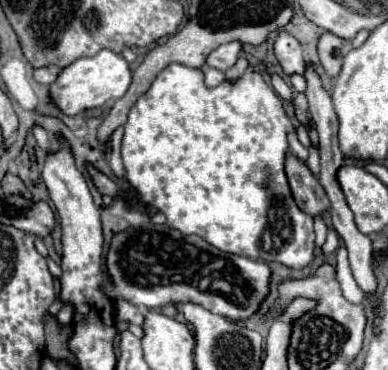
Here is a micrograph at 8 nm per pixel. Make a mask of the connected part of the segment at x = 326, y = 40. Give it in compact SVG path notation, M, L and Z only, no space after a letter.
M330 32L322 34L320 42L318 42L318 56L320 56L320 62L326 70L328 76L338 76L340 70L342 70L342 62L344 62L344 56L348 54L348 50L360 46L364 40L368 38L368 32L360 32L356 38L352 38L350 42L348 40L342 40Z

